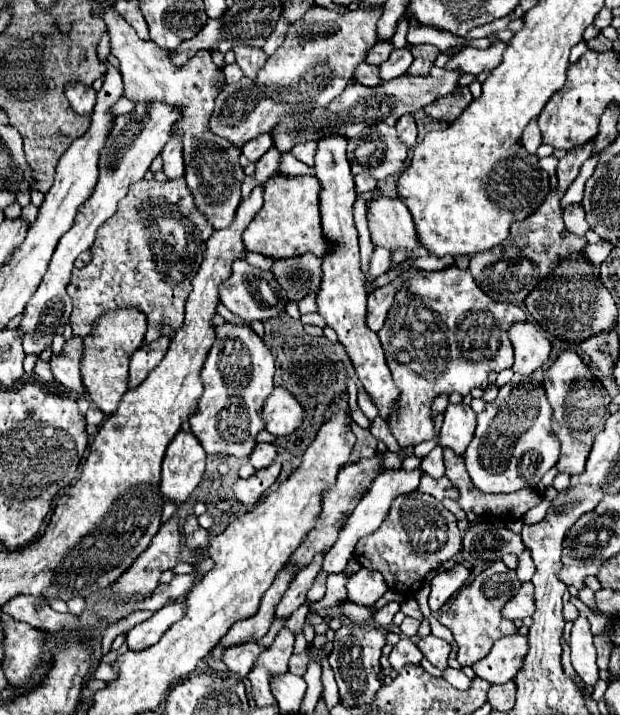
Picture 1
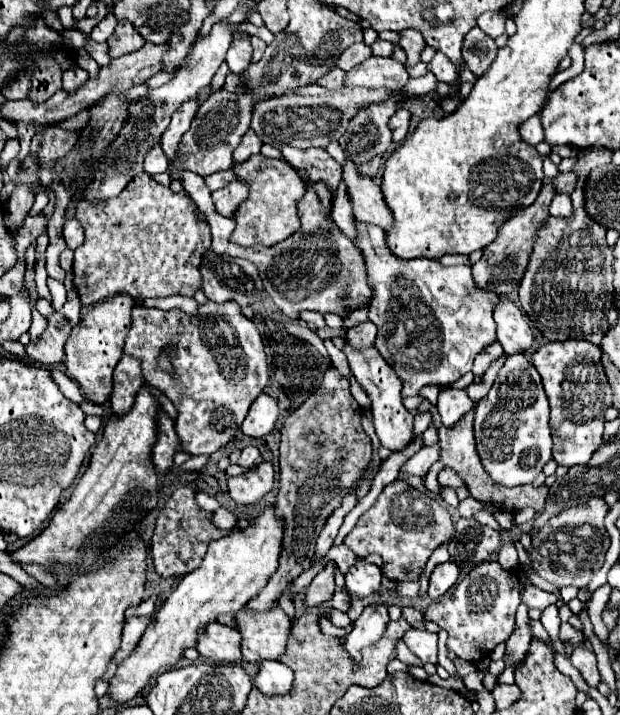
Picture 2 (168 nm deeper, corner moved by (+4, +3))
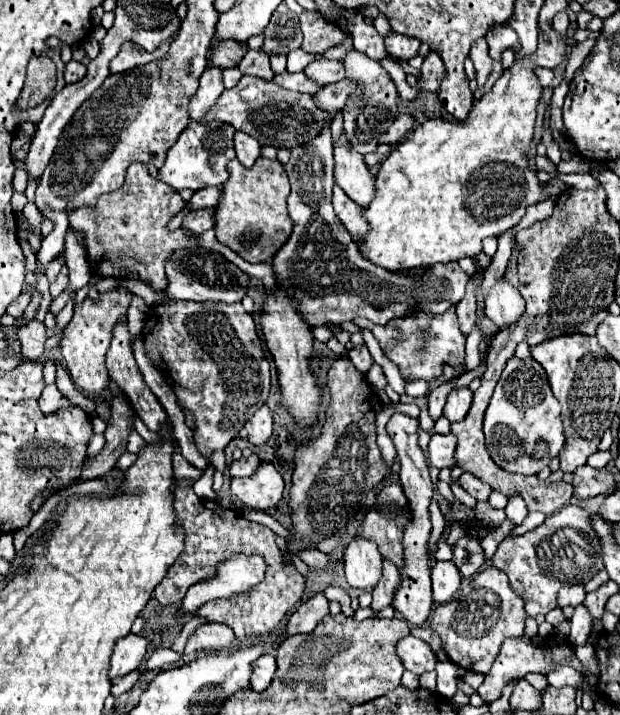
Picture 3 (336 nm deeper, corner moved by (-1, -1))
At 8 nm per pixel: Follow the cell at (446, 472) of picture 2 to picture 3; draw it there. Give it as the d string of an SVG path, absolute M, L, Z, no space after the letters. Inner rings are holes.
M463 473L461 477L459 477L459 485L471 495L471 497L475 497L477 501L487 501L487 497L491 495L491 487L487 485L487 483L483 483L483 481L479 481L475 475L471 475L471 473Z

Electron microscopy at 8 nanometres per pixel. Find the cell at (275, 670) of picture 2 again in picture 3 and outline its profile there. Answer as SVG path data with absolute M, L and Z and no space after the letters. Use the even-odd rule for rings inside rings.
M261 655L255 663L253 663L253 677L251 677L251 689L257 693L267 691L267 687L271 685L271 679L275 677L277 671L277 663L273 655Z

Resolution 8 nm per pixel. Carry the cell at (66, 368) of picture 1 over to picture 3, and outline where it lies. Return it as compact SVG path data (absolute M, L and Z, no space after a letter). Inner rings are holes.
M33 319L31 323L19 327L17 337L21 341L21 353L27 359L37 361L37 359L43 357L45 343L47 343L47 327L45 327L45 323Z

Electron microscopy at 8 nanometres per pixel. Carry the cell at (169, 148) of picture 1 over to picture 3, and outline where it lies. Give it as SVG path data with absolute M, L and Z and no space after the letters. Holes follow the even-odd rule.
M209 67L199 79L197 93L189 99L189 121L201 123L203 115L207 115L207 111L217 103L223 89L225 87L221 81L221 69Z

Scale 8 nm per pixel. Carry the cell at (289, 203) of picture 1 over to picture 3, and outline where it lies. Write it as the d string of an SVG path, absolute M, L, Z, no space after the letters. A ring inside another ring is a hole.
M259 157L251 169L243 167L237 159L233 159L227 169L231 177L223 185L223 197L219 199L215 211L217 239L231 247L245 261L269 261L293 231L293 221L287 211L291 185L285 167L279 161Z

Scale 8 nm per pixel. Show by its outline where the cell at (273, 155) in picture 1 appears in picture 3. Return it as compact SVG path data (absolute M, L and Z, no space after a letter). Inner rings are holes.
M207 207L207 209L201 209L201 211L193 211L189 217L183 219L183 229L187 231L193 231L195 235L207 231L207 229L213 229L213 223L215 223L215 207Z

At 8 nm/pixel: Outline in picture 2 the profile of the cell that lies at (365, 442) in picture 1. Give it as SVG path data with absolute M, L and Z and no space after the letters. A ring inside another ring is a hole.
M330 367L320 387L288 415L280 439L280 493L274 513L284 521L278 569L266 587L248 603L254 611L266 611L278 603L286 585L312 567L316 539L326 519L342 505L344 495L356 489L356 481L372 459L370 437L362 429L362 409L350 395L348 379Z

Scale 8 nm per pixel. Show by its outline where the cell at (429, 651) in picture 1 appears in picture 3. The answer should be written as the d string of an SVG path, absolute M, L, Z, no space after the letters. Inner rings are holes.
M409 635L397 643L397 655L401 657L405 669L409 669L415 675L433 671L437 665L437 659L435 659L435 653L431 651L431 647L427 643L423 643L423 639L417 639L413 635Z

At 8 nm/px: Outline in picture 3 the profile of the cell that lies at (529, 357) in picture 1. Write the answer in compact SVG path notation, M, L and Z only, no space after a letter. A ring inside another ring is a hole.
M499 279L485 299L485 315L497 325L497 329L511 327L523 315L525 301L521 293L505 279Z

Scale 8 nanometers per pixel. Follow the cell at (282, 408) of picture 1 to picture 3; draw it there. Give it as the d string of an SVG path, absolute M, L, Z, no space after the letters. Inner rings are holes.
M263 405L247 423L245 423L245 429L247 429L247 435L249 435L249 441L253 445L263 445L269 437L271 437L271 431L273 431L273 413L267 405Z

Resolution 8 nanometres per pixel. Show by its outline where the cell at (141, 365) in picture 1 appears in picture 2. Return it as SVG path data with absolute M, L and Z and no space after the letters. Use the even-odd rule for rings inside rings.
M124 355L114 369L114 387L110 395L110 407L114 415L120 417L132 409L142 383L144 379L138 359L130 359L130 355Z

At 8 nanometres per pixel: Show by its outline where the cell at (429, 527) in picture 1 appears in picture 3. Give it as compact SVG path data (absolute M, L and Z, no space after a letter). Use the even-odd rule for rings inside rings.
M397 483L385 485L379 491L375 505L369 509L363 521L363 539L375 541L381 555L385 559L391 559L391 563L395 563L399 571L403 571L405 567L401 541L409 521L411 521L409 501L403 495L401 485Z

